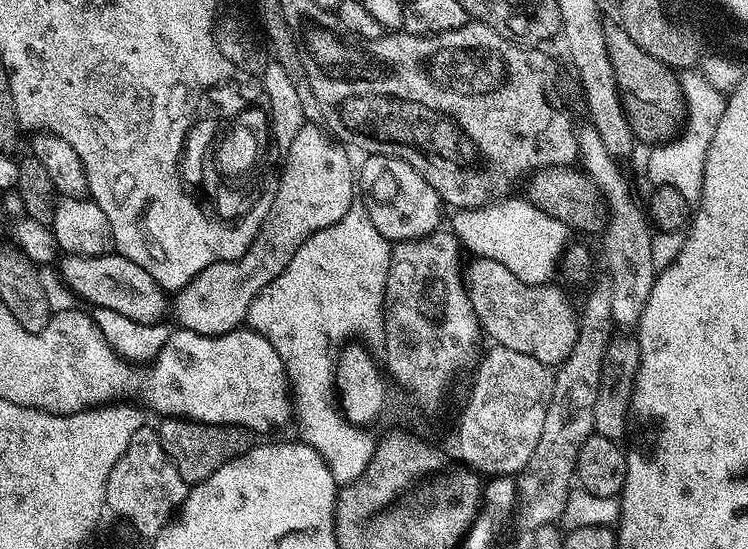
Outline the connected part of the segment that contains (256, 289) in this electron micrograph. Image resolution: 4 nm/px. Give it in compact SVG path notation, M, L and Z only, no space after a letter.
M305 123L292 140L292 144L284 151L284 164L280 180L274 196L271 197L271 208L263 220L254 242L248 248L246 255L236 260L211 263L200 271L186 287L175 295L174 314L179 327L203 336L221 336L241 327L247 319L254 298L270 282L282 274L290 264L294 254L302 243L309 240L318 230L328 229L344 217L354 206L356 200L356 172L349 158L349 151L333 139L317 124Z

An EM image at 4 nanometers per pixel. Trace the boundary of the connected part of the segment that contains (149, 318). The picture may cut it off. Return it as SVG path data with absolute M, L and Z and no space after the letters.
M111 252L100 256L84 255L63 255L58 262L58 276L64 286L74 295L74 293L91 306L113 310L124 318L128 318L136 323L152 324L157 323L162 317L166 304L166 294L154 282L150 274L143 270L142 266L135 265L134 262L117 252Z

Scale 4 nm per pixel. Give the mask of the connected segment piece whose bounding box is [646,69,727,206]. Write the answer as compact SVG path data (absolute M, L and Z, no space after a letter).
M685 69L679 73L677 84L684 98L685 115L680 138L655 145L649 152L646 174L655 187L671 186L678 190L690 205L699 205L705 182L705 162L709 148L713 144L718 123L725 114L727 95L714 88L701 71Z

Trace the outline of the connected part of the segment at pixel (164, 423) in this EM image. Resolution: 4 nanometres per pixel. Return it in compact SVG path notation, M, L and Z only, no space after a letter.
M164 418L159 422L162 450L166 450L170 462L174 462L174 470L182 474L189 486L201 484L210 478L210 474L214 474L214 470L218 470L218 466L226 466L226 462L246 454L254 444L253 433L233 424L207 424L183 418Z

